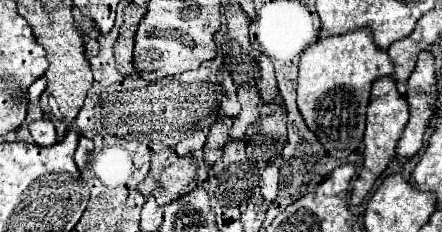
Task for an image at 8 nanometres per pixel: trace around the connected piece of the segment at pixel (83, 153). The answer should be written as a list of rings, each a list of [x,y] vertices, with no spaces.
[[[81,135],[81,137],[79,137],[79,147],[77,147],[77,151],[75,151],[75,163],[77,163],[77,167],[79,167],[81,171],[85,171],[91,153],[93,153],[93,141],[91,141],[89,137]]]

